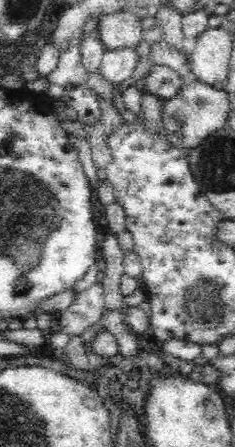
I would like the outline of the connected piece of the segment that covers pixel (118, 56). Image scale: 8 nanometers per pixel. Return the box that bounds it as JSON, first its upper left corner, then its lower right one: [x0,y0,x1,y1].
[98,46,138,84]

